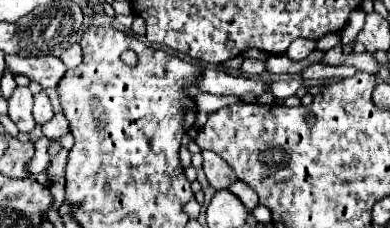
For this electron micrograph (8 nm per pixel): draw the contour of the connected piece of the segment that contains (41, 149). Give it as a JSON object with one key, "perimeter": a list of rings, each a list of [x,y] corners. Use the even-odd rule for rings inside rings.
{"perimeter":[[[43,137],[43,139],[39,139],[39,141],[35,143],[35,155],[33,155],[33,159],[29,161],[29,167],[25,167],[25,169],[31,171],[31,175],[45,173],[49,161],[51,161],[47,149],[49,149],[49,139],[47,139],[47,137]]]}

